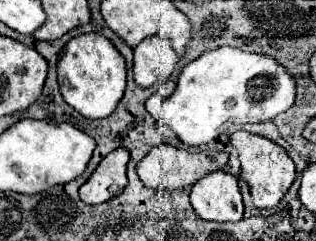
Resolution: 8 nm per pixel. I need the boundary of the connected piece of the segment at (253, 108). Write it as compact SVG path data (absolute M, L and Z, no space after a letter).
M223 46L211 52L203 52L199 58L195 58L181 70L173 94L161 100L159 104L157 120L159 124L163 122L163 126L171 128L183 144L187 144L189 148L197 148L201 144L213 142L219 134L227 132L231 124L241 126L251 122L273 120L277 114L289 110L293 102L295 102L295 80L291 74L287 74L287 70L281 64L263 54L251 54L239 48Z

